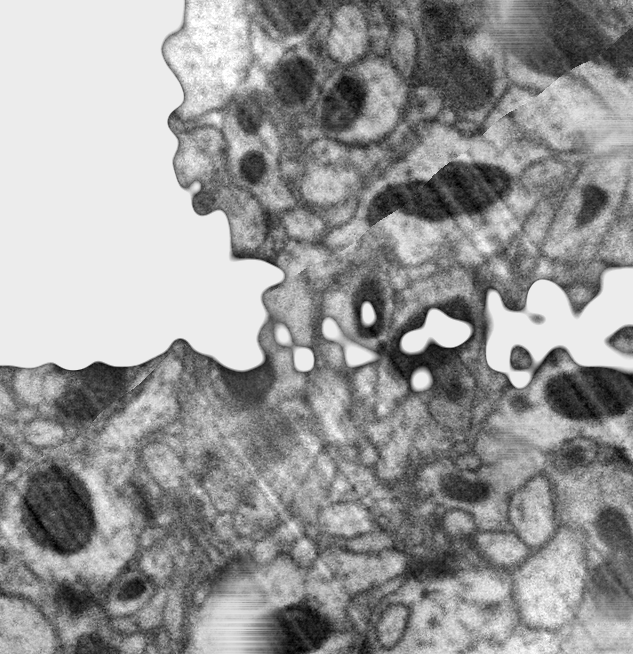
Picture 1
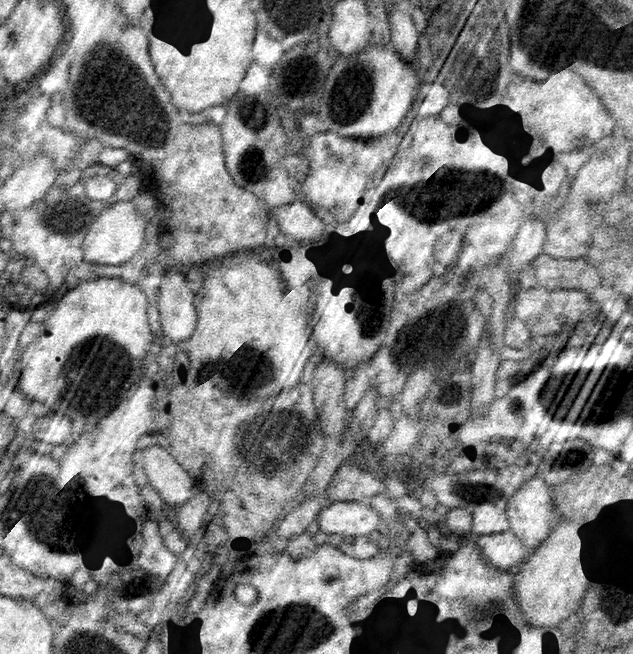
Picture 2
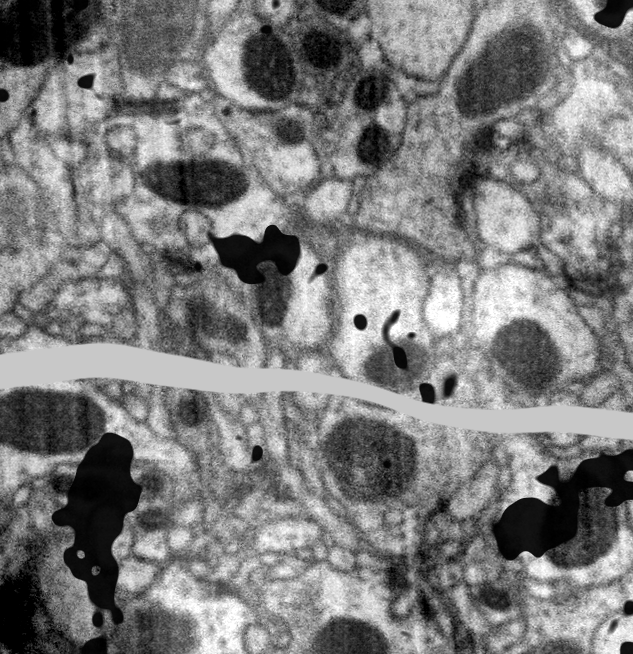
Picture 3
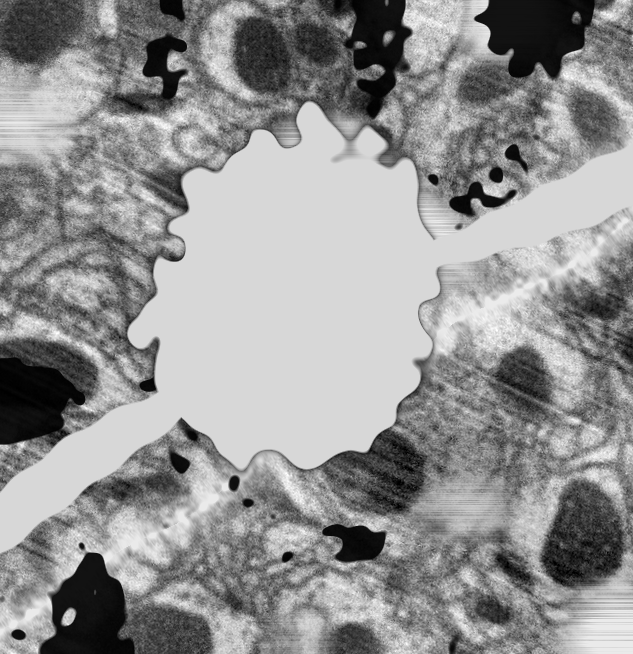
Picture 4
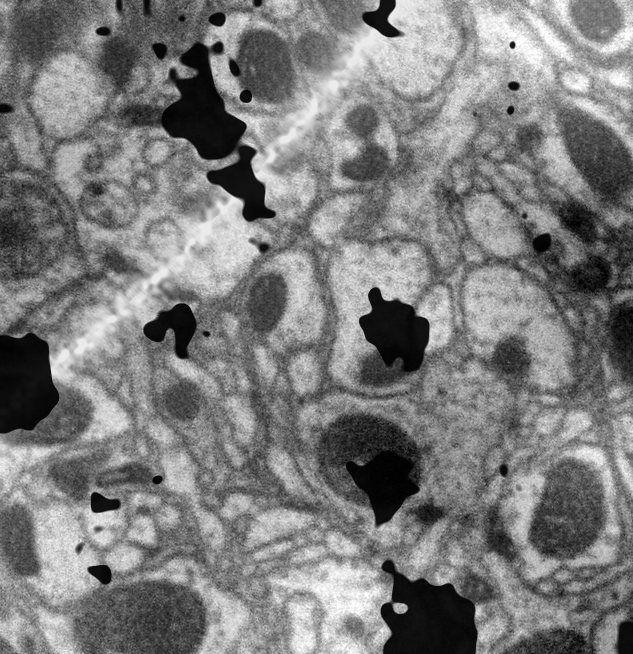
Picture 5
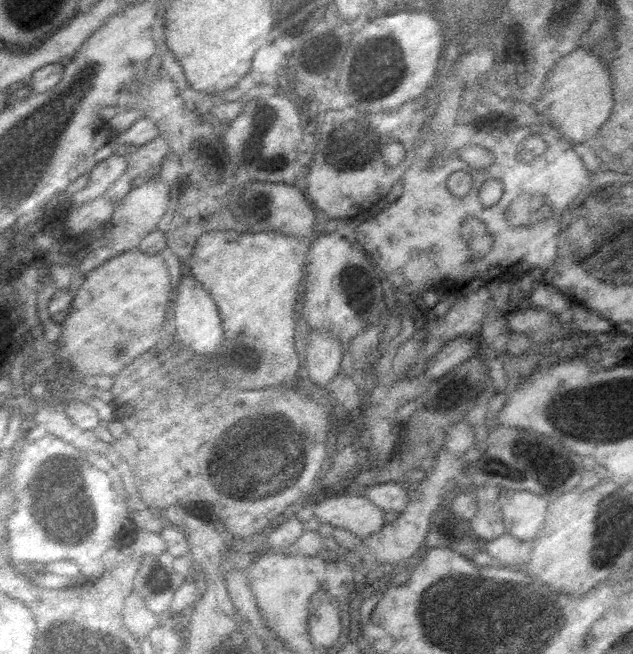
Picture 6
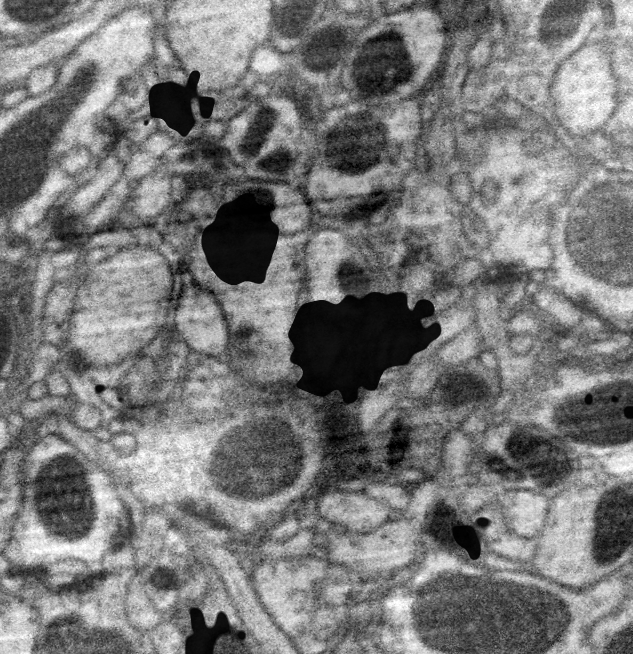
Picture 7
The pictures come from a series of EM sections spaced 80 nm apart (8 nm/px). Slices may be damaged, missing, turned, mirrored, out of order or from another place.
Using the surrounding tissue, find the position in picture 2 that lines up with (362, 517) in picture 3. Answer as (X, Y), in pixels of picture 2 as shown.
(279, 500)

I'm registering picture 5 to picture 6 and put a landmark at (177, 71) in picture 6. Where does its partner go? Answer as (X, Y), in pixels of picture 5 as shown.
(450, 77)

